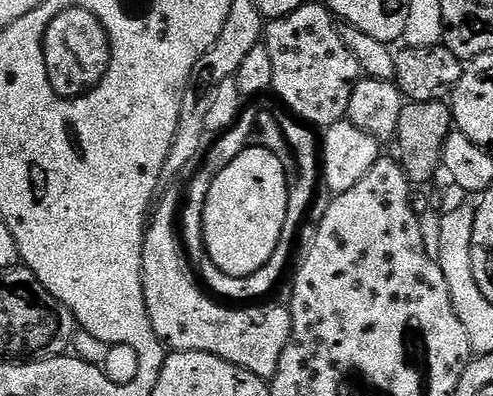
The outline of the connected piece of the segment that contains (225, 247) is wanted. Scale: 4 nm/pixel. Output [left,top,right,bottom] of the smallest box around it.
[202,144,292,278]

